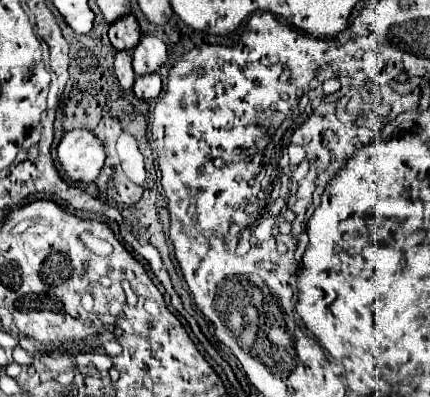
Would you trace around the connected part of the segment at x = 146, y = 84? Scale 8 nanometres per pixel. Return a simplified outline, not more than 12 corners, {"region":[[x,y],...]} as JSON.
{"region":[[158,73],[138,75],[134,93],[140,99],[160,95],[162,83]]}

